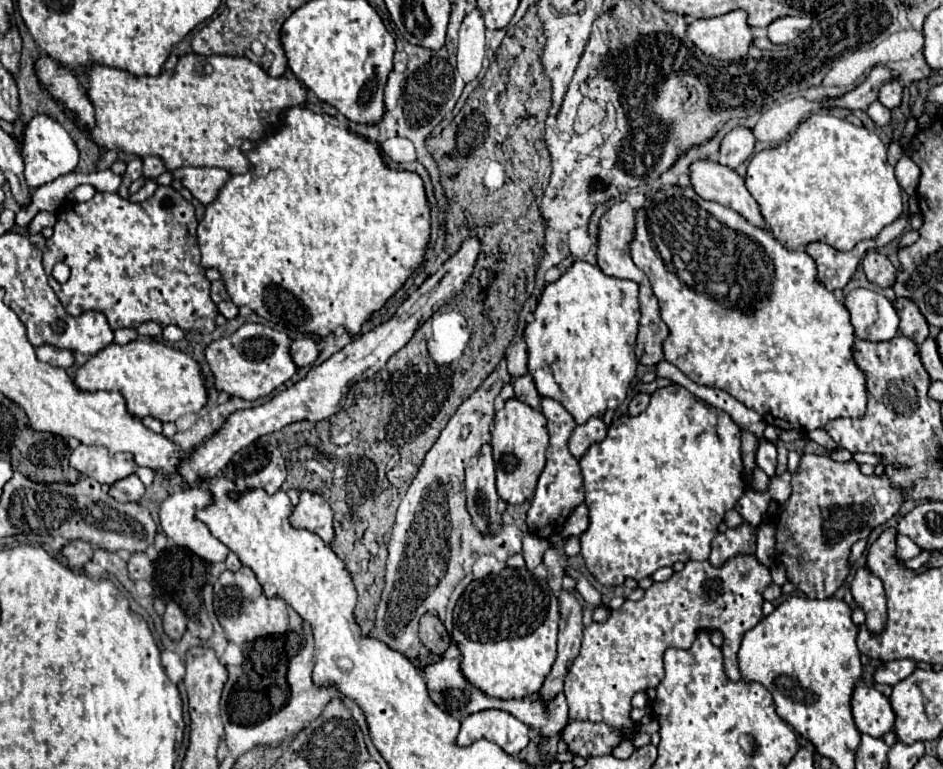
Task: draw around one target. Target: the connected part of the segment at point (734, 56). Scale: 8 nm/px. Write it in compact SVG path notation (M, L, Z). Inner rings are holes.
M736 9L736 11L730 11L726 15L720 15L720 17L710 17L710 19L696 19L688 25L688 31L686 31L688 39L708 57L714 57L714 59L720 59L720 61L740 61L746 53L748 53L748 47L752 45L752 29L748 27L746 23L746 13Z

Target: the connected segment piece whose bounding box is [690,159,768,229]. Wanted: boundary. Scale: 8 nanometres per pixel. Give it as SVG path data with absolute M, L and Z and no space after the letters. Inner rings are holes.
M706 159L706 161L696 161L692 165L690 177L694 191L702 199L730 207L736 213L740 213L748 223L768 229L756 199L748 193L744 179L734 169Z

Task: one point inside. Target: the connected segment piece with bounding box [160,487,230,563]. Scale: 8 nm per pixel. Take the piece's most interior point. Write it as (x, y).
(178, 519)

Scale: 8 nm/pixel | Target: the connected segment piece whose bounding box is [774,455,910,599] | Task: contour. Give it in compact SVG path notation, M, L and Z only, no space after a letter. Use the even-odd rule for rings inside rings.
M802 455L796 475L792 477L792 495L782 505L774 519L776 525L776 557L786 565L788 581L792 581L810 599L828 599L844 583L850 573L848 555L850 547L870 535L870 531L886 521L890 521L900 505L906 501L910 489L898 489L892 485L886 473L864 475L856 461L838 463L824 455Z

